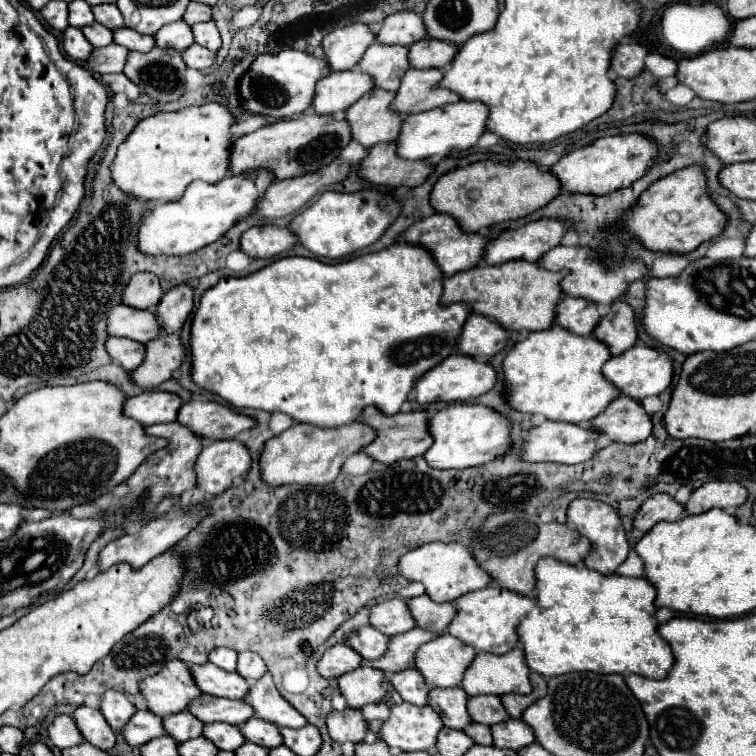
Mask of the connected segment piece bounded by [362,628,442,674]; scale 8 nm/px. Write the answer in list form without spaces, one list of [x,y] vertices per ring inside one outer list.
[[[412,628],[410,632],[404,632],[400,636],[394,636],[388,644],[388,652],[374,662],[362,662],[364,666],[374,666],[384,672],[400,672],[406,668],[412,668],[412,656],[416,656],[416,648],[420,644],[434,640],[434,636],[442,636],[440,632],[424,632],[424,628]]]

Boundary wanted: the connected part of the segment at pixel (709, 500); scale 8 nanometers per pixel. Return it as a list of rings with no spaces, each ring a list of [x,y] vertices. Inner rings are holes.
[[[718,480],[708,482],[692,492],[690,500],[686,502],[688,514],[702,514],[710,508],[730,508],[730,506],[742,506],[748,500],[748,490],[738,482]]]

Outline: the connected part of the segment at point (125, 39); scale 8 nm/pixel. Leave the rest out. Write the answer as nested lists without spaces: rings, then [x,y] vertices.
[[[126,26],[124,28],[118,28],[114,32],[114,42],[126,46],[128,50],[138,50],[138,52],[150,52],[156,46],[156,42],[154,42],[152,36],[138,34],[136,30],[126,28]]]

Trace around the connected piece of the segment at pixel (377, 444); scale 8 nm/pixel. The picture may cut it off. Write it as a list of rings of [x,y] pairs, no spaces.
[[[368,406],[368,408],[364,408],[360,422],[372,426],[374,432],[376,432],[374,442],[370,442],[362,450],[366,456],[370,456],[376,462],[392,464],[396,460],[416,458],[416,456],[422,456],[422,452],[432,446],[432,436],[428,434],[428,426],[426,426],[426,422],[428,422],[426,412],[408,412],[408,414],[396,414],[396,416],[382,416],[374,406]]]

